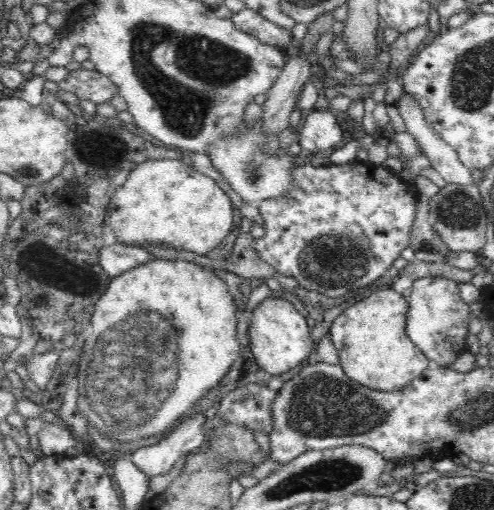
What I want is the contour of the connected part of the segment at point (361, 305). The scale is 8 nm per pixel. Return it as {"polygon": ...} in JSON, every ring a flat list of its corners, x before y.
{"polygon":[[393,289,375,291,344,309,330,325,330,338,337,348,340,366,353,381,377,391,395,391,409,385,432,365,407,337,408,299]]}

